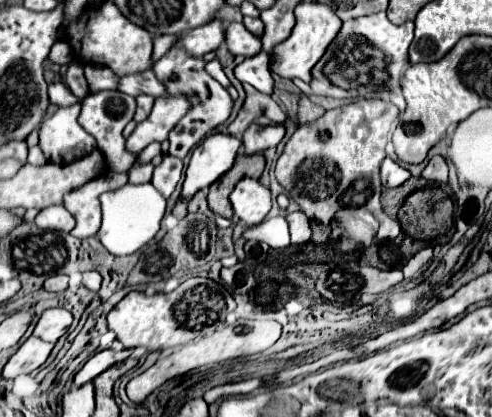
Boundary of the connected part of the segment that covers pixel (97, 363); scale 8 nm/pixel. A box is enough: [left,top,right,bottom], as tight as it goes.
[73,349,117,387]

